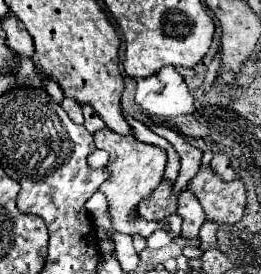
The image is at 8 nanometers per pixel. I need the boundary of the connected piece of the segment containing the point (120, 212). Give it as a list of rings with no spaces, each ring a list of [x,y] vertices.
[[[101,129],[95,135],[95,147],[97,149],[105,149],[109,153],[109,163],[107,163],[107,171],[109,171],[109,179],[101,185],[101,193],[107,197],[109,203],[109,211],[111,211],[111,219],[113,219],[113,227],[119,233],[127,233],[127,235],[151,235],[153,231],[159,229],[159,223],[155,221],[145,221],[141,219],[131,219],[129,213],[133,209],[137,209],[137,203],[141,199],[145,199],[155,187],[157,183],[163,179],[165,173],[165,165],[167,165],[167,153],[155,145],[147,145],[137,141],[135,137],[123,137],[115,131],[109,129]]]

